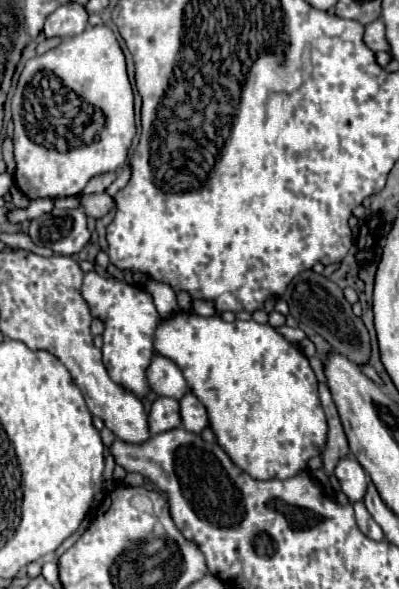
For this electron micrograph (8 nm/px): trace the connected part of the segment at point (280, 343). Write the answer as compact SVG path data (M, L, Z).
M179 311L159 321L153 347L157 355L165 355L179 365L189 389L207 407L209 427L213 429L217 443L227 451L233 463L253 475L253 479L293 477L305 469L307 459L323 451L327 421L317 397L317 377L303 351L271 325L261 325L253 319L235 319L233 323L227 323L219 315L201 317L197 313Z

